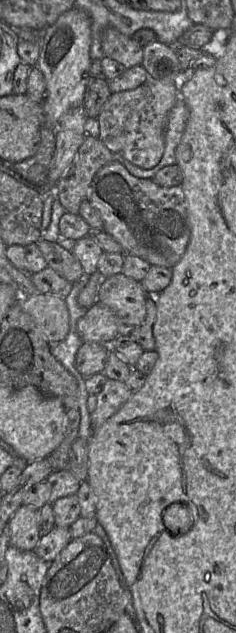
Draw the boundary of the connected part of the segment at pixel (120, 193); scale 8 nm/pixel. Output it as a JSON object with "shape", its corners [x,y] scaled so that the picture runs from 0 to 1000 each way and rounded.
{"shape":[[[487,251],[403,275],[373,318],[424,336],[436,363],[513,385],[521,401],[597,406],[640,420],[716,423],[780,404],[805,379],[805,357],[767,292],[686,295],[648,283],[576,281]]]}

